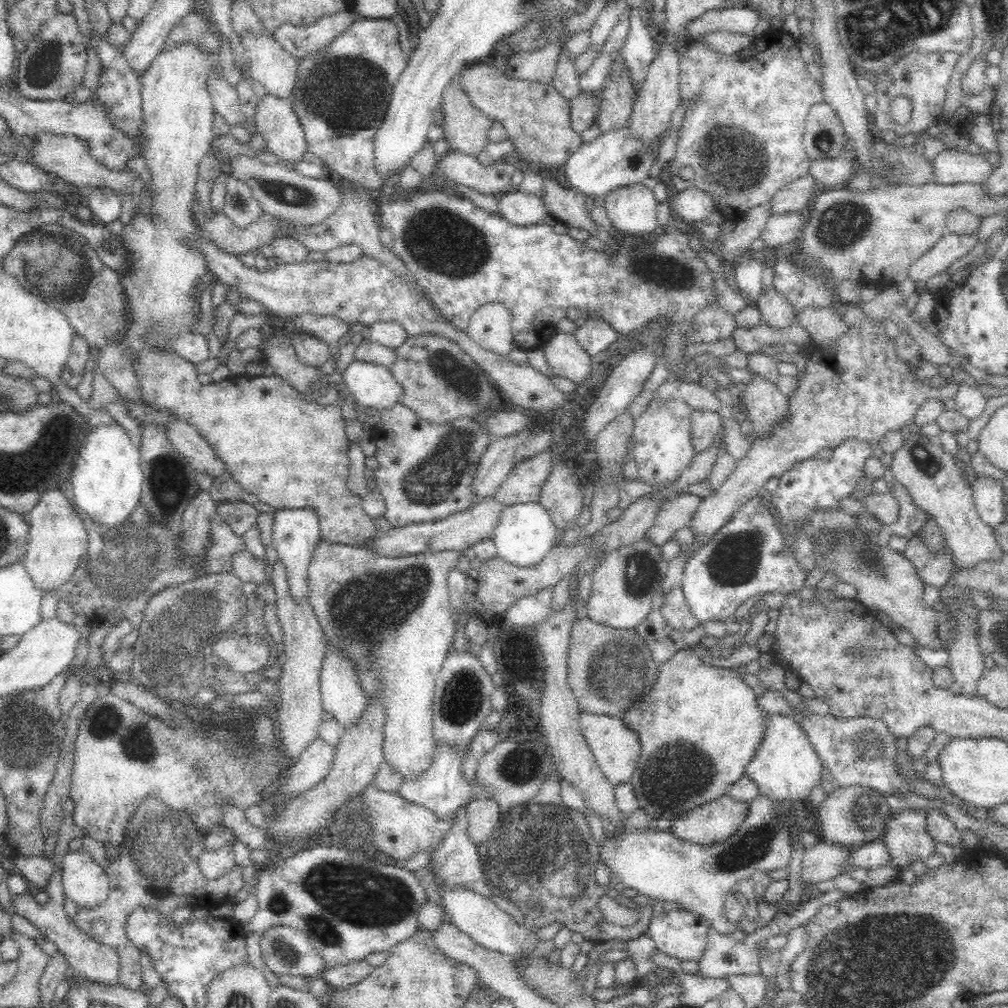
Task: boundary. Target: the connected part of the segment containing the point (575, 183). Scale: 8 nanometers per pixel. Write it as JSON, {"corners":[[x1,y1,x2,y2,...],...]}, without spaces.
{"corners":[[627,128,622,130,605,132,600,134,597,139,592,142,583,143,581,147,568,157,566,164,563,166,564,178,567,178,568,188,580,191,586,198,596,200,598,198,606,198,607,194,613,193,619,188,641,183,646,180,648,172,654,164,654,157,648,155,648,151,642,147,640,141,636,141]]}

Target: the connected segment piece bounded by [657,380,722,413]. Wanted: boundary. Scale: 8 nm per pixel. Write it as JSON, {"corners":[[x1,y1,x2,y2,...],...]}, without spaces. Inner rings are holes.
{"corners":[[683,380,668,381,660,386,657,394,664,396,664,399,684,399,693,410,708,410,718,413,722,408,716,392,712,392,700,383,688,383]]}

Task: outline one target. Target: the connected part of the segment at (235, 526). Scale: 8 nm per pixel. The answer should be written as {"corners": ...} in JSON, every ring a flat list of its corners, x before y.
{"corners":[[244,501,222,503,216,508,216,514,222,517,231,532,240,539,255,526,259,513,255,507]]}

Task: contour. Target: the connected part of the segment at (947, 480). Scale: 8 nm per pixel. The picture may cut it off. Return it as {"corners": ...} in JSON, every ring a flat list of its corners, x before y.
{"corners":[[911,433,902,447,893,453,890,468,898,484,909,490,919,510,936,519,946,536,946,545,956,566,971,569,988,561,999,561,1004,556,1004,550,996,539,994,529,980,518,972,498,971,486,963,481,955,460,948,452,943,452,941,447,937,441,933,443,923,435]]}

